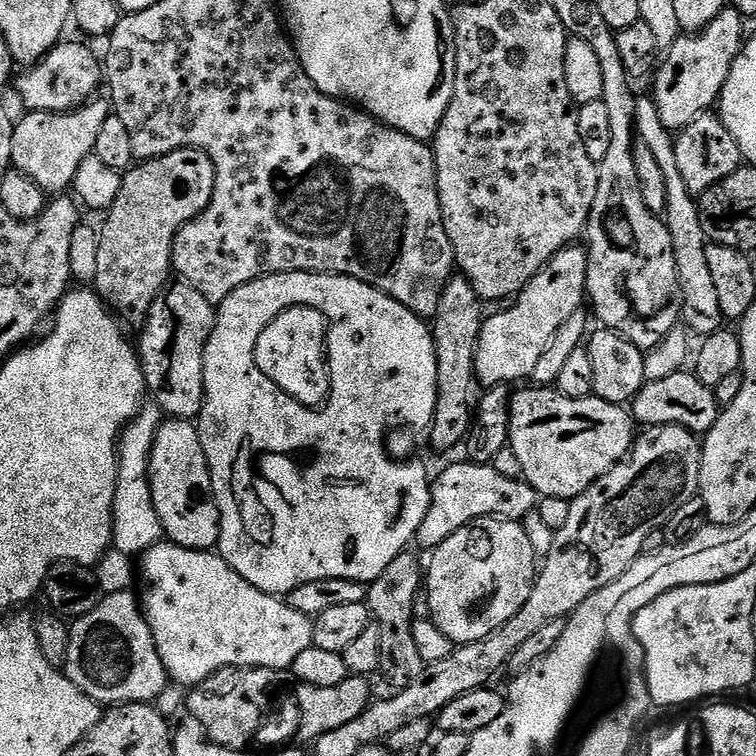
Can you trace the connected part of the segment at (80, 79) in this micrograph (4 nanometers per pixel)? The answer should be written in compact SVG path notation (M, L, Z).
M55 44L41 60L21 72L24 73L15 77L14 85L28 112L75 112L102 88L101 57L95 56L84 44Z

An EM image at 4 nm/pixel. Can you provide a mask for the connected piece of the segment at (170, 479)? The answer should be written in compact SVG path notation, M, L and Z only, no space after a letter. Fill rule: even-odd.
M168 418L161 423L150 454L148 477L154 510L158 510L165 537L190 550L215 549L220 543L220 511L216 495L212 493L206 450L202 450L200 434L193 421Z

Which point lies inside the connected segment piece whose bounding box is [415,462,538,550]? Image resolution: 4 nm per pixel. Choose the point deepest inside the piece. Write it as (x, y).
(463, 493)

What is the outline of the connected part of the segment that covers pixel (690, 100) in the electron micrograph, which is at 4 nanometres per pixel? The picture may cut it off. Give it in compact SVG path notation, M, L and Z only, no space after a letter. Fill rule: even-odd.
M726 6L710 26L700 32L681 34L666 49L654 72L654 99L665 126L673 130L690 126L694 118L705 115L711 109L708 107L719 101L720 91L726 86L732 63L745 40L744 17L735 8Z

